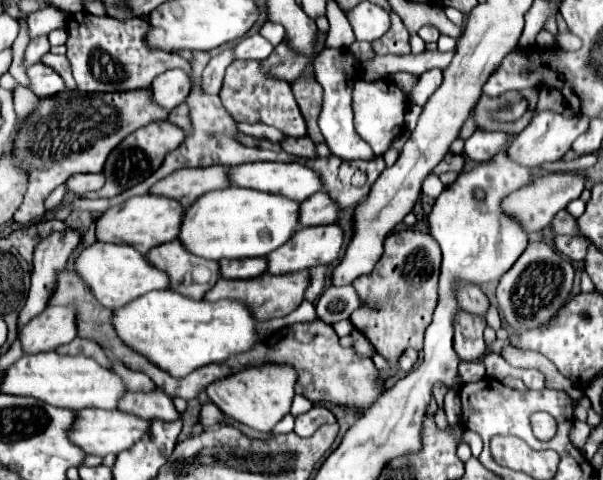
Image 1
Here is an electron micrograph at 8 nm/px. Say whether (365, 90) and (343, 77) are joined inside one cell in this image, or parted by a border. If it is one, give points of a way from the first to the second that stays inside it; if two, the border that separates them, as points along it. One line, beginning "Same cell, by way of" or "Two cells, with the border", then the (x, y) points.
Two cells, with the border (362, 79), (354, 85), (353, 90), (354, 125), (358, 135), (370, 145), (375, 156)

